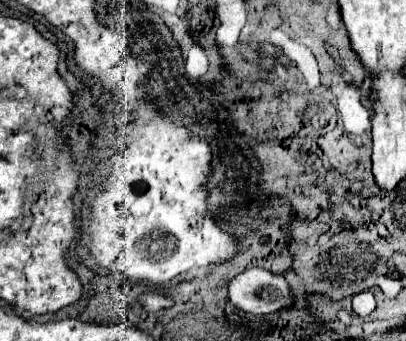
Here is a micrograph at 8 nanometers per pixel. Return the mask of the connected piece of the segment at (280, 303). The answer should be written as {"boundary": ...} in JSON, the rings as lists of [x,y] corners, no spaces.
{"boundary":[[[248,268],[246,272],[238,274],[232,282],[230,282],[230,288],[228,288],[228,298],[230,302],[248,312],[248,314],[274,314],[274,312],[280,312],[280,310],[288,310],[294,306],[294,294],[290,290],[290,284],[284,280],[284,276],[276,276],[264,268]]]}

